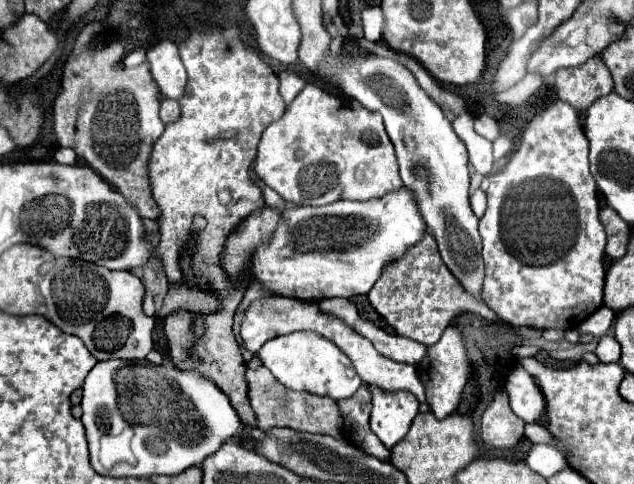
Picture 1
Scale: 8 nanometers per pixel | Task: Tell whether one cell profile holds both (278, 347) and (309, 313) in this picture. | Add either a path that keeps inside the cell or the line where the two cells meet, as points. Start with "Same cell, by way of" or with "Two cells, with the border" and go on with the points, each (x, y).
Two cells, with the border (256, 354), (261, 349), (261, 346), (264, 346), (269, 340), (277, 336), (296, 331), (313, 331), (332, 340), (349, 357), (357, 374), (360, 376)

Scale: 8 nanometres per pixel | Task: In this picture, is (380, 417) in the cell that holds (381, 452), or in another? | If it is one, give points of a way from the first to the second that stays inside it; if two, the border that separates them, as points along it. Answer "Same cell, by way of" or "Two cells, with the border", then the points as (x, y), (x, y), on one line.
Two cells, with the border (369, 385), (373, 403), (370, 413), (371, 430), (381, 440), (383, 446), (391, 451)

